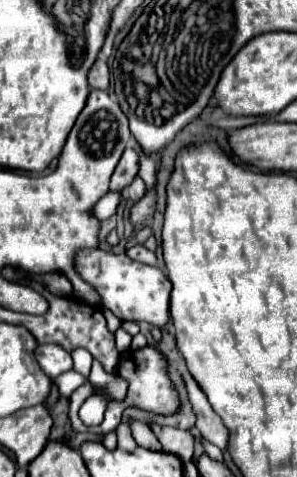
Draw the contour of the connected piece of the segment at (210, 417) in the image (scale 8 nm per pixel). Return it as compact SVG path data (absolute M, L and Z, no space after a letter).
M189 372L181 374L185 388L187 388L187 396L189 402L193 406L193 412L197 416L195 428L201 432L201 436L205 436L209 442L213 442L215 446L219 446L221 450L227 448L227 430L223 428L219 416L215 414L215 410L211 408L205 392L199 388L199 384L189 376Z

